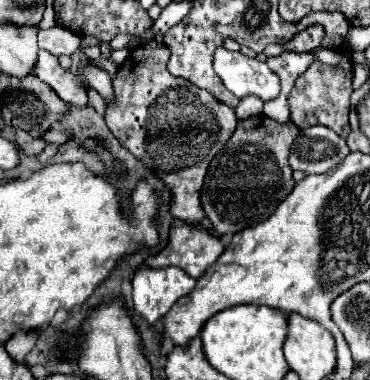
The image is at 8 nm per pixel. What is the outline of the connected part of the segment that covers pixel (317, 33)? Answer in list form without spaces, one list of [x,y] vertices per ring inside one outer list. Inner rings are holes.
[[[316,23],[316,25],[310,25],[308,29],[300,31],[296,37],[292,37],[292,41],[288,41],[288,45],[270,44],[270,47],[266,49],[266,56],[274,57],[286,53],[286,51],[310,53],[312,49],[316,49],[322,43],[322,39],[324,39],[324,27]]]

